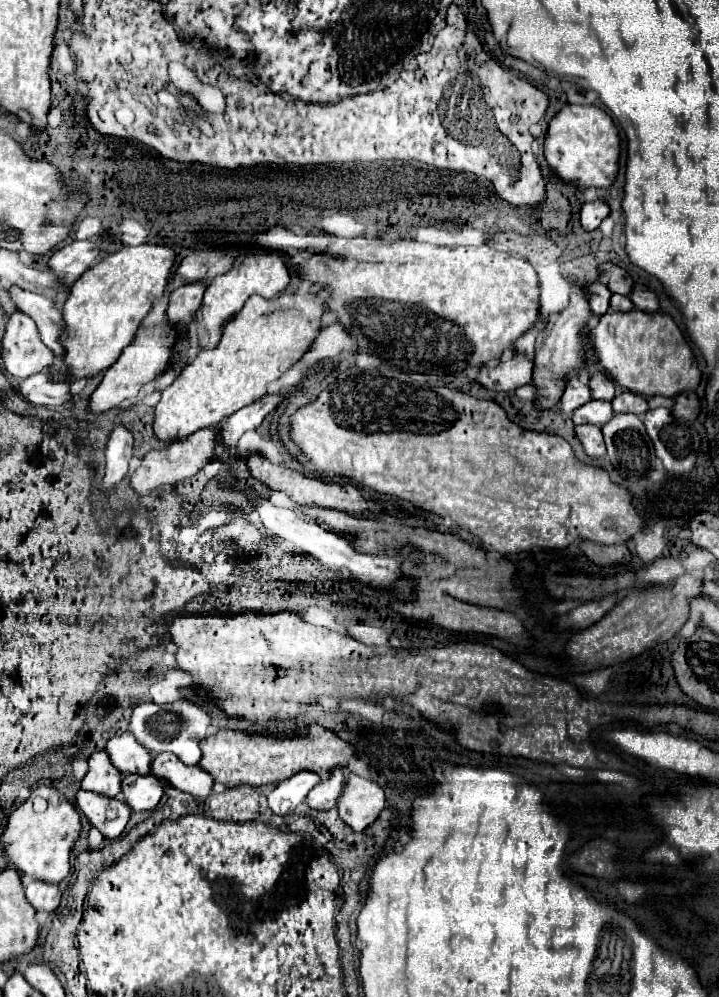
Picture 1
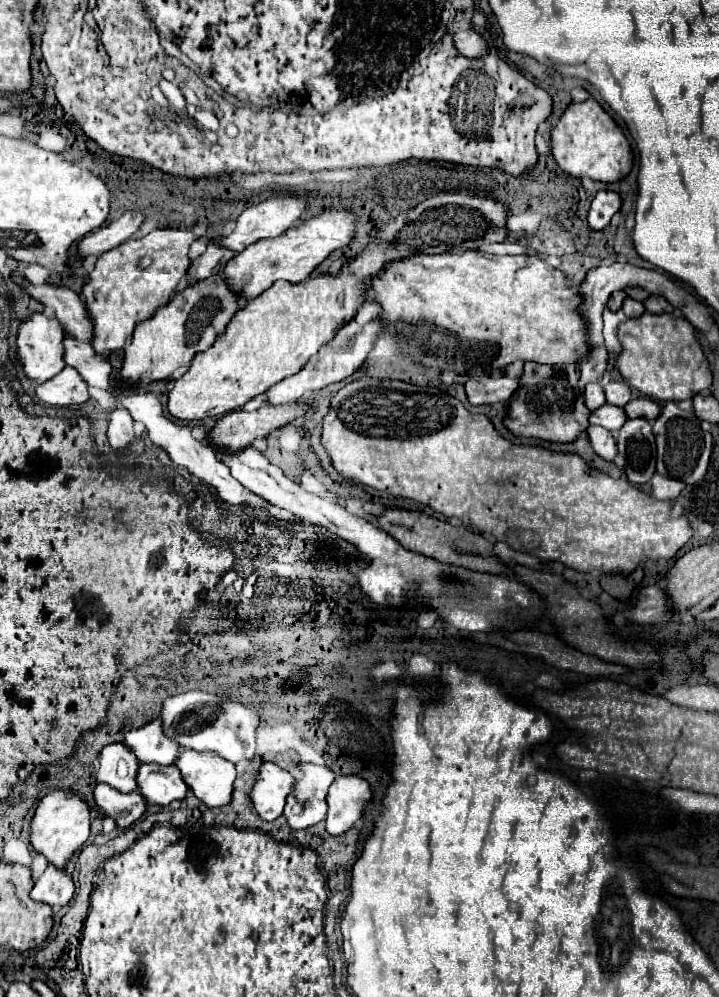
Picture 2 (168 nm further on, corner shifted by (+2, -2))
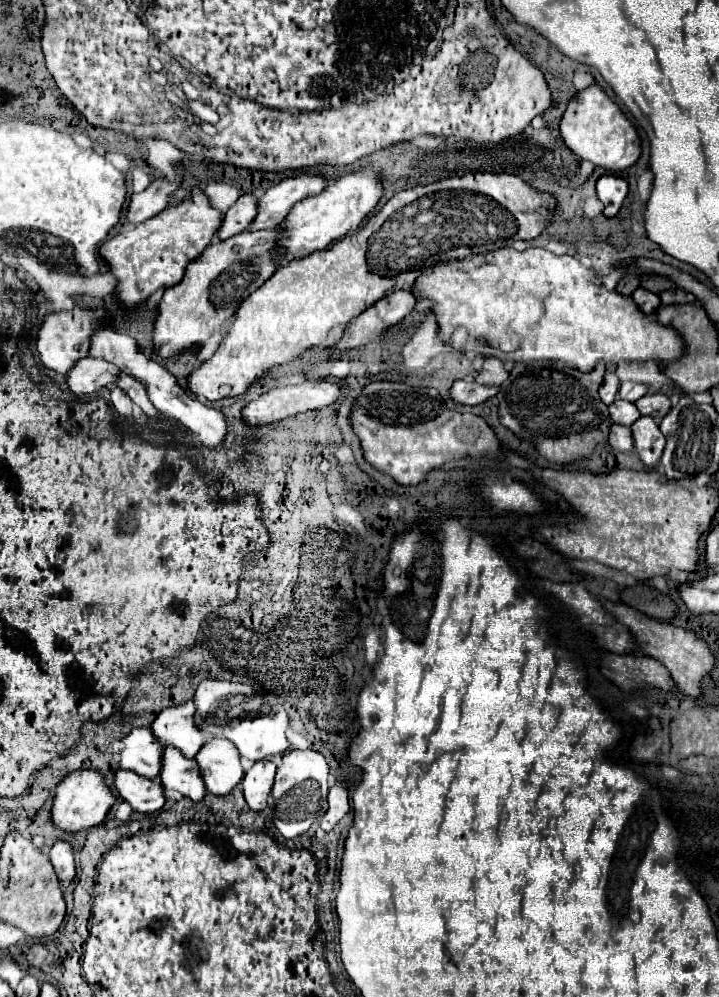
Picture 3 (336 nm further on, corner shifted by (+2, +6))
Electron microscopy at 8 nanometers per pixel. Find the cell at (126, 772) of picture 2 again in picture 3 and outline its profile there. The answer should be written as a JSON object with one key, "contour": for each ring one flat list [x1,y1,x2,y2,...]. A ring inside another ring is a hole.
{"contour":[[133,728,127,736,123,736,121,742,123,742,123,750,121,750,119,766,123,770,131,770,145,778,155,778,159,774,159,756,163,756,163,748,159,748,159,744,155,744,155,738,151,736,149,728]]}

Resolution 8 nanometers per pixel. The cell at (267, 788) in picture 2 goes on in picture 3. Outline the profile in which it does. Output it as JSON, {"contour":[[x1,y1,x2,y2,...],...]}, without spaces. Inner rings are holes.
{"contour":[[259,760,253,764,249,772,245,772,241,786,243,786,243,794,251,810,267,808,267,798,271,796,271,788,275,782,275,770,277,766,273,762]]}

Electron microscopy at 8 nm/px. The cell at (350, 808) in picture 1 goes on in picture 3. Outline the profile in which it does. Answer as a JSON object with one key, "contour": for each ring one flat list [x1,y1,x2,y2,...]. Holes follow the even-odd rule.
{"contour":[[335,782,329,790,329,810,321,820,321,828,325,832,333,830,335,824,349,812,349,788,345,782]]}

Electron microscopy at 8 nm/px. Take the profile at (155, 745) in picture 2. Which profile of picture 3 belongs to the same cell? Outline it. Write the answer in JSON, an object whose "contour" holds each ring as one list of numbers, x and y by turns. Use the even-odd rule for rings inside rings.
{"contour":[[189,702,167,706,157,714,151,724,151,734,161,746,173,746,181,750,185,758,193,758,207,738,193,726,195,706]]}

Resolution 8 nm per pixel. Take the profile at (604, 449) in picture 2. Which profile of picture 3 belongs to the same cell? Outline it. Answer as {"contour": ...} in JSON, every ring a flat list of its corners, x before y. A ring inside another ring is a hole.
{"contour":[[613,424,609,428,609,438,607,438,609,446,619,450,619,452,629,452,633,450,633,440,631,440,631,430,627,426,621,424]]}

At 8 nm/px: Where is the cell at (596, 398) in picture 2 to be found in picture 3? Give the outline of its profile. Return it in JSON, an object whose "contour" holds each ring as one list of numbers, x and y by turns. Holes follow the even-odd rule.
{"contour":[[605,374,603,384,599,388,599,396,605,404,611,404,615,400,615,394,619,390,619,378,615,378,615,374]]}

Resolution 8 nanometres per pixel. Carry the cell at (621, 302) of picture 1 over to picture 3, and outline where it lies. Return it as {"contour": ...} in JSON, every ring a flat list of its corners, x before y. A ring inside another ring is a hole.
{"contour":[[637,288,631,298,635,300,635,304,639,306,639,310,641,310,643,314,653,314,653,312,661,306,659,296,653,294,653,292,647,292,647,290,643,290,643,288]]}

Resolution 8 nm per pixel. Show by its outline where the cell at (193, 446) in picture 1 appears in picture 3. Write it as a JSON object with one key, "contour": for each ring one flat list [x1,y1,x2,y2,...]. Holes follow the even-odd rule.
{"contour":[[303,382,303,384,289,384,289,386,279,386,279,388,273,388,271,392,267,394,261,394,257,400,249,402,245,408,243,408,243,422,251,428,257,428,257,426,267,426,267,424,273,424,273,422,279,422,283,418,289,418,289,416,295,416,299,412,307,412,307,410,317,410,317,408,323,408,327,404,333,404,335,400,339,398,339,386,335,384,329,384,329,382]]}

